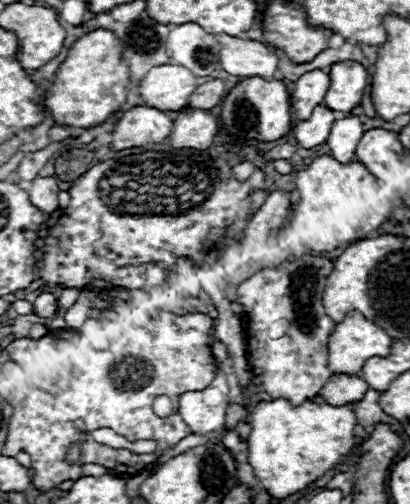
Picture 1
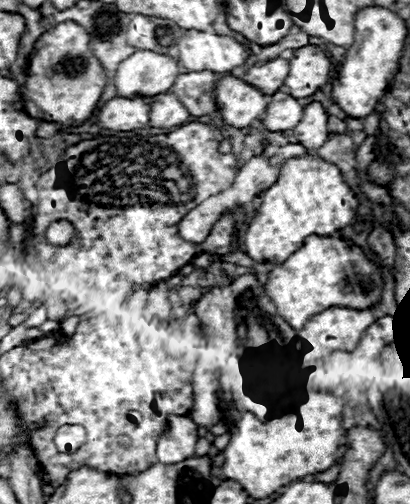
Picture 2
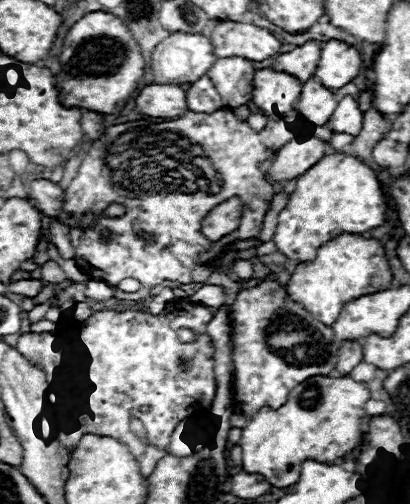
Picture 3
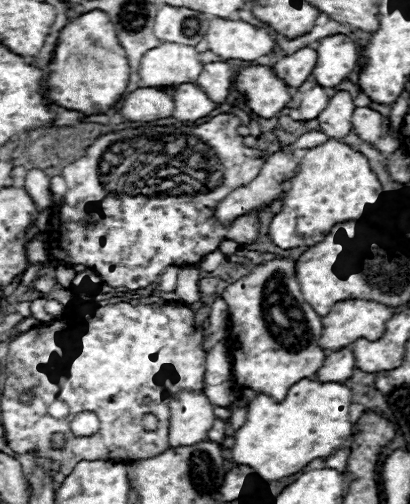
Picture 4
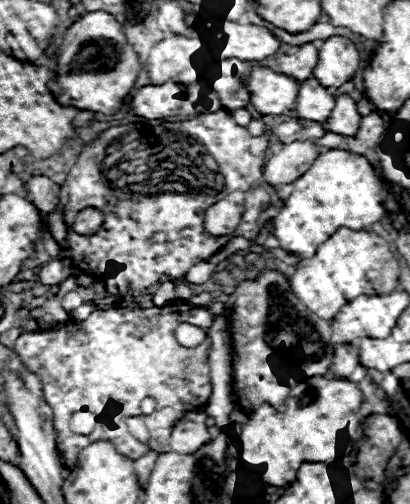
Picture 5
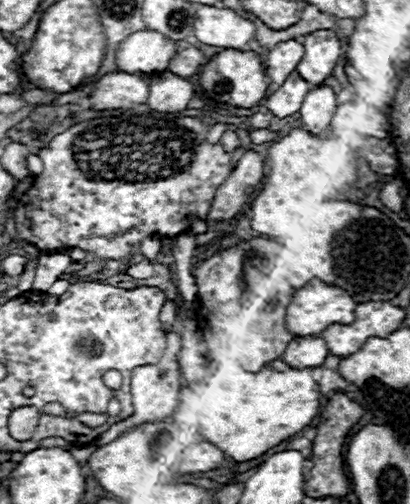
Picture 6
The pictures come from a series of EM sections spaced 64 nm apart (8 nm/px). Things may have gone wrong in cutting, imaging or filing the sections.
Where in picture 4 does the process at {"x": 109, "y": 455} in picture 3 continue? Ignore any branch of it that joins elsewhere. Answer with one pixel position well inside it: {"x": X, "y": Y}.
{"x": 93, "y": 501}

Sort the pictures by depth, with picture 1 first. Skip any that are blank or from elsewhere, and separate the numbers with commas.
1, 6, 4, 2, 5, 3

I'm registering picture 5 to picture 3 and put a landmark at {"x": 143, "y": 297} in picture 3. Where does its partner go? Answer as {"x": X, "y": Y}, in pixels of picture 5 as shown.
{"x": 143, "y": 297}

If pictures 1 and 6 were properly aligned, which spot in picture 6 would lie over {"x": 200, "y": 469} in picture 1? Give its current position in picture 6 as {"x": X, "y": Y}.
{"x": 150, "y": 444}

